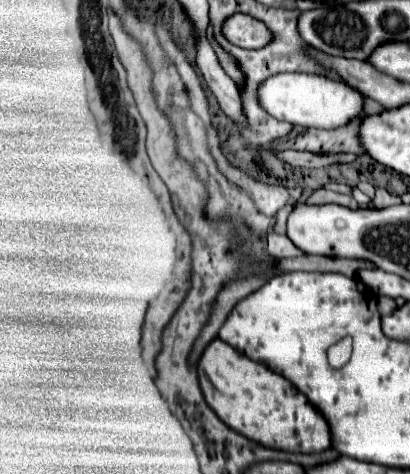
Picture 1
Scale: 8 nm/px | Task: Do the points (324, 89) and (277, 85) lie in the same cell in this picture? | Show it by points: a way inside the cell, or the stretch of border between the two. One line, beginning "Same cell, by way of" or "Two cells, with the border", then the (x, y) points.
Same cell, by way of (301, 97)

